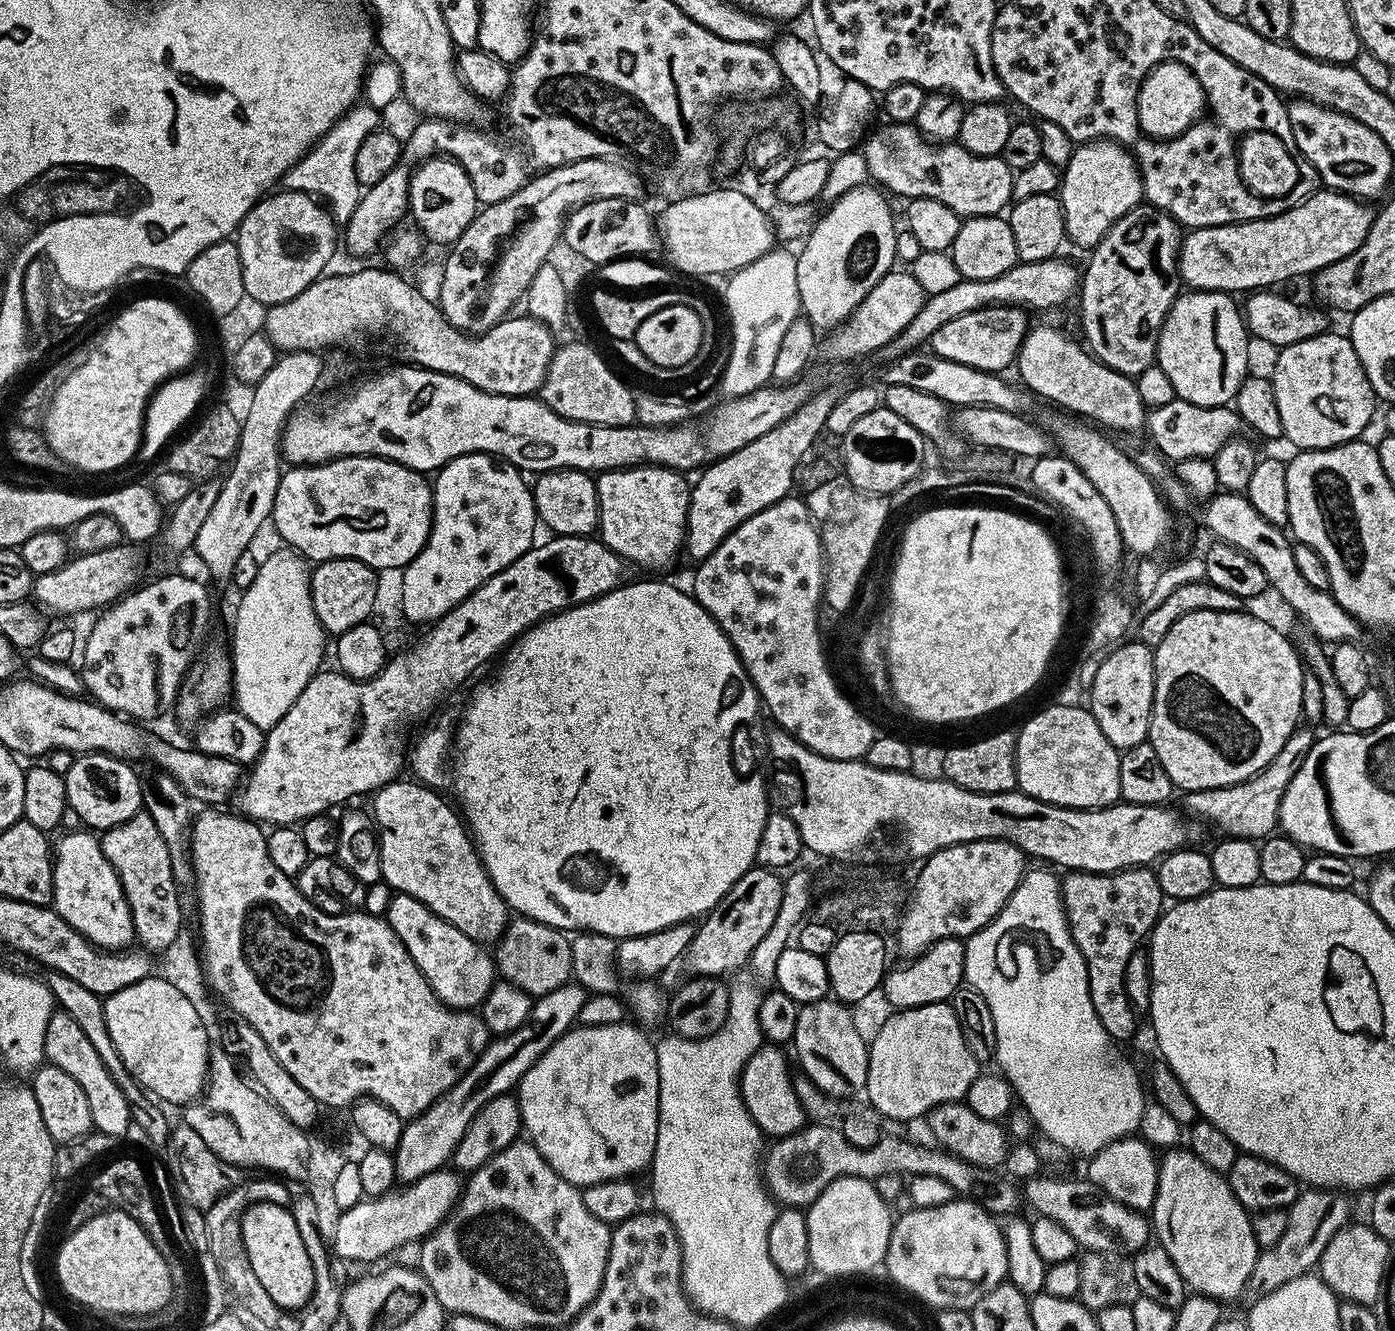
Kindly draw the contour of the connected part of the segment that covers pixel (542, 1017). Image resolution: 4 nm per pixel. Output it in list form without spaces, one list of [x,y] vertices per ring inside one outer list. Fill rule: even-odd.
[[[538,1012],[531,1013],[530,1021],[509,1034],[499,1035],[489,1041],[477,1056],[475,1063],[460,1077],[458,1083],[430,1105],[422,1115],[403,1125],[399,1144],[394,1151],[395,1174],[399,1183],[410,1186],[428,1173],[437,1172],[455,1155],[461,1138],[465,1136],[470,1122],[481,1109],[496,1096],[513,1091],[521,1077],[555,1041],[561,1039],[577,1021],[577,1013]],[[485,1080],[484,1086],[475,1092],[476,1086]]]

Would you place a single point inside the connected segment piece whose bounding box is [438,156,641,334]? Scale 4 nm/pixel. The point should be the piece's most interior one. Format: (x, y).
(506, 242)

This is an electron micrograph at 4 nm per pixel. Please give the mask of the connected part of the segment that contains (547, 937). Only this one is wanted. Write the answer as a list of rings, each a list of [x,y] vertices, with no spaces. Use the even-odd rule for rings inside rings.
[[[513,919],[495,945],[497,948],[496,952],[494,951],[494,964],[499,975],[532,998],[550,995],[573,975],[570,944],[560,936],[563,935],[557,934],[553,928],[537,920]]]

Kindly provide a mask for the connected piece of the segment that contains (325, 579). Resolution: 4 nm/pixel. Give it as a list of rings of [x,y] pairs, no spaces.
[[[348,557],[317,563],[310,572],[312,578],[312,605],[316,617],[328,634],[339,634],[354,626],[365,623],[376,608],[376,595],[380,584],[376,581],[378,572],[366,562]]]

